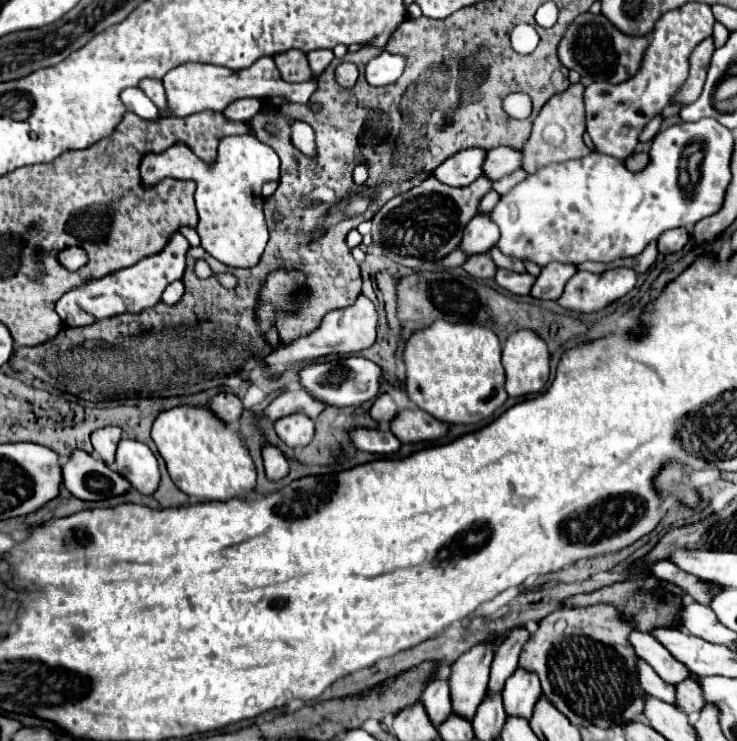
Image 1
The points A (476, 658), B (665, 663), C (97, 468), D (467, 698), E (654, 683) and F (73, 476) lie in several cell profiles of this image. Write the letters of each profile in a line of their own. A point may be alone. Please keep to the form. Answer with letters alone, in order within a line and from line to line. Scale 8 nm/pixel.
A D
B
C F
E

